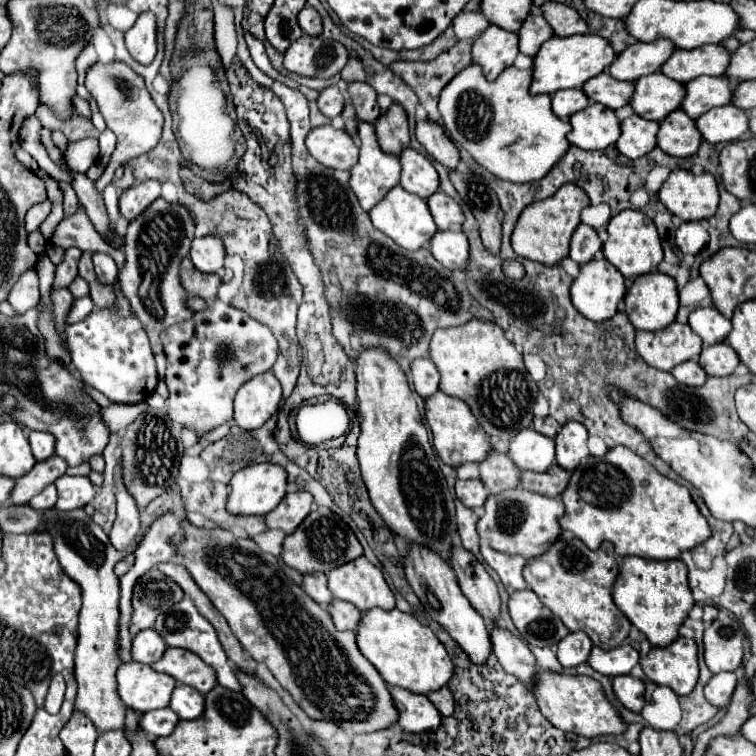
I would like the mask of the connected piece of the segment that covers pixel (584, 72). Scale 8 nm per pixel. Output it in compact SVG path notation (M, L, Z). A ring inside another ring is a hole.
M572 35L572 37L552 37L548 39L536 57L532 59L532 95L552 95L560 89L572 89L582 87L588 79L596 77L604 69L610 67L610 63L616 59L616 53L612 51L610 43L598 35Z

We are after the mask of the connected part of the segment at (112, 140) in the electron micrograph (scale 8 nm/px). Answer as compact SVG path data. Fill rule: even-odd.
M106 129L100 133L98 139L100 139L100 161L106 165L110 161L114 147L116 147L116 135L110 129Z

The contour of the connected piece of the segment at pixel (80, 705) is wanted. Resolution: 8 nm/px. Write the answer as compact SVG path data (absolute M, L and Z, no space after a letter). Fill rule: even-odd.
M44 509L36 511L36 531L52 535L54 553L60 561L62 571L74 579L82 589L82 609L78 619L78 645L76 645L76 681L78 697L76 711L88 715L98 733L110 729L124 729L124 703L116 695L116 669L122 665L118 659L118 599L120 585L114 575L114 565L124 559L124 555L134 553L139 541L135 540L126 551L116 551L102 531L100 525L92 521L84 509L76 511L56 511Z

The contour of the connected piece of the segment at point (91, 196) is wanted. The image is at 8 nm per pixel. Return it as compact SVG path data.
M64 165L64 171L72 175L72 179L74 179L72 187L74 187L74 191L76 191L78 199L80 199L80 205L84 207L86 215L88 215L88 217L90 217L90 221L94 223L96 231L98 231L98 233L102 233L102 235L106 235L108 239L116 241L118 245L122 245L122 241L120 241L116 235L112 235L112 233L110 233L110 229L108 229L108 215L106 215L106 207L104 207L102 193L94 187L94 183L92 183L86 175L72 173L66 165Z

